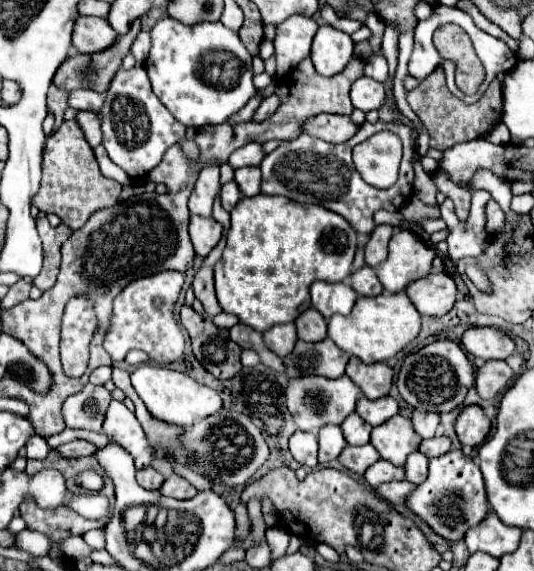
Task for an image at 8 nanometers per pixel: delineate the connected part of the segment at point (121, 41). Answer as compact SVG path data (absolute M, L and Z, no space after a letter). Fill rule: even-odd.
M136 18L132 22L132 28L124 36L118 36L116 38L116 44L112 44L112 48L106 48L104 52L96 52L96 54L76 54L76 56L68 56L64 60L64 64L60 64L60 68L56 70L56 76L54 76L56 88L66 90L66 92L80 90L80 88L88 88L88 90L94 90L94 92L102 92L104 94L108 90L114 74L122 66L124 56L130 52L130 46L132 46L134 38L138 36L138 32L140 32L140 18Z

